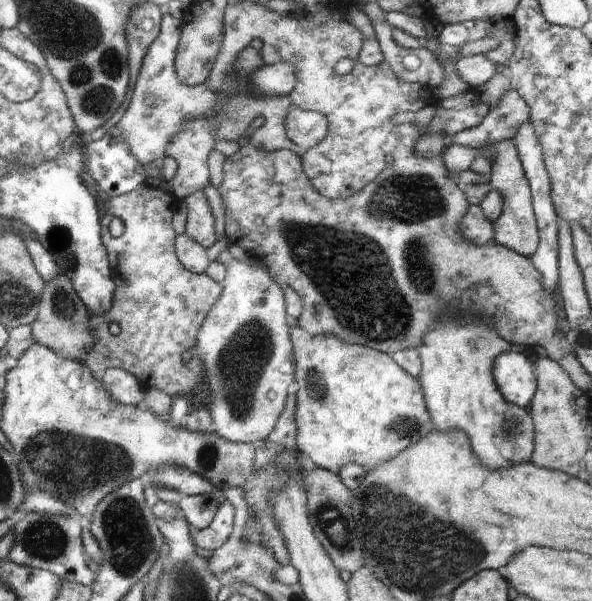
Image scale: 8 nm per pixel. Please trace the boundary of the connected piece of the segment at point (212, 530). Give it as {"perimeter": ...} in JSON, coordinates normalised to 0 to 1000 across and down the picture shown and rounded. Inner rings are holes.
{"perimeter":[[[375,832],[368,850],[365,850],[365,857],[361,857],[361,862],[348,877],[348,880],[341,880],[338,884],[324,884],[323,897],[324,900],[331,902],[329,912],[346,922],[353,922],[368,915],[375,907],[378,907],[378,903],[382,903],[385,894],[390,894],[390,887],[394,885],[395,865],[395,844],[383,832]]]}

